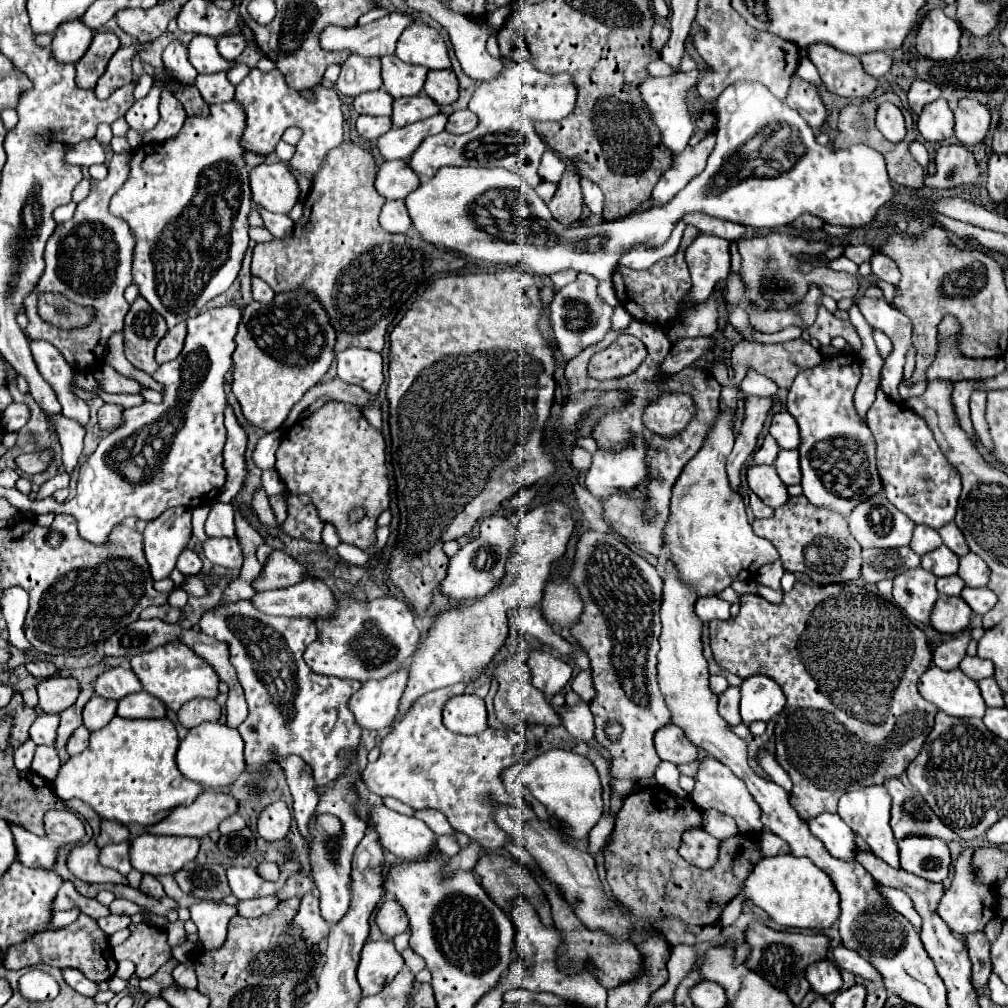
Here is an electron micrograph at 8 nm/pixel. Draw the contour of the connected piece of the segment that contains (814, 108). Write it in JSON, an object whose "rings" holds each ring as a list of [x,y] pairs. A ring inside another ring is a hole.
{"rings":[[[798,74],[792,76],[792,84],[788,90],[786,100],[788,106],[792,106],[794,110],[800,112],[800,116],[810,124],[810,128],[820,128],[822,122],[826,120],[828,112],[826,106],[818,94],[818,86],[812,82],[802,80]]]}

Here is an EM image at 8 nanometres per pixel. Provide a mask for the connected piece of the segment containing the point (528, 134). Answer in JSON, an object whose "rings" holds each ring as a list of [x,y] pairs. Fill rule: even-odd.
{"rings":[[[502,58],[504,68],[496,78],[482,82],[468,108],[478,116],[478,126],[462,136],[440,132],[424,138],[418,150],[410,158],[410,168],[426,178],[432,178],[442,166],[500,166],[516,174],[522,174],[526,182],[536,188],[542,178],[538,176],[540,156],[548,148],[546,142],[536,134],[534,124],[540,120],[560,120],[574,110],[576,88],[568,74],[544,74],[530,62],[512,62]]]}

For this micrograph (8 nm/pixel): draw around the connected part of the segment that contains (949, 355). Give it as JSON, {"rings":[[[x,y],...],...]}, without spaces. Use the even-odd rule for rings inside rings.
{"rings":[[[944,318],[940,324],[940,348],[934,364],[928,368],[928,380],[944,378],[950,382],[968,380],[968,378],[992,378],[1006,370],[1002,358],[996,360],[970,360],[960,354],[956,348],[956,338],[960,334],[960,326],[954,318]]]}

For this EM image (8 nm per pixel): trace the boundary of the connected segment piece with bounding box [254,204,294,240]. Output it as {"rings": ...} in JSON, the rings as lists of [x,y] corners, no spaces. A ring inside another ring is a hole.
{"rings":[[[254,204],[254,208],[256,208],[256,212],[260,214],[260,218],[264,220],[264,228],[266,228],[274,238],[280,238],[280,240],[282,240],[282,238],[286,238],[286,236],[290,234],[294,222],[292,222],[288,216],[272,214],[272,212],[256,206],[256,204]]]}

